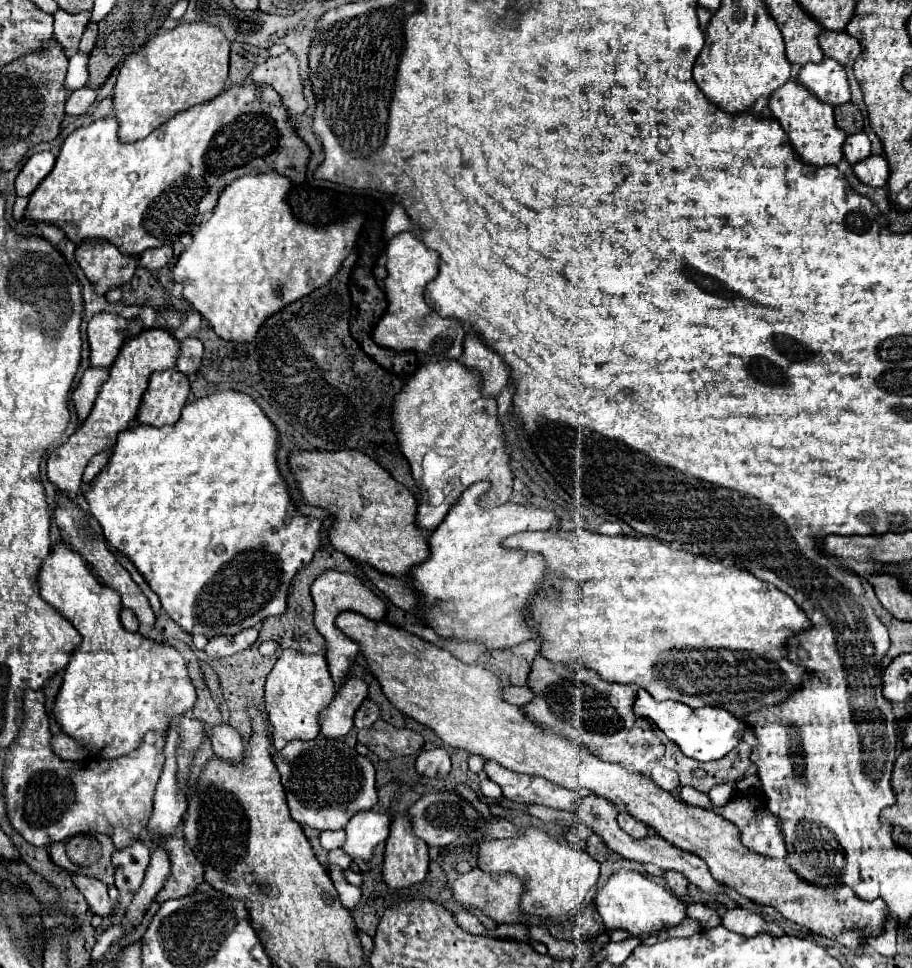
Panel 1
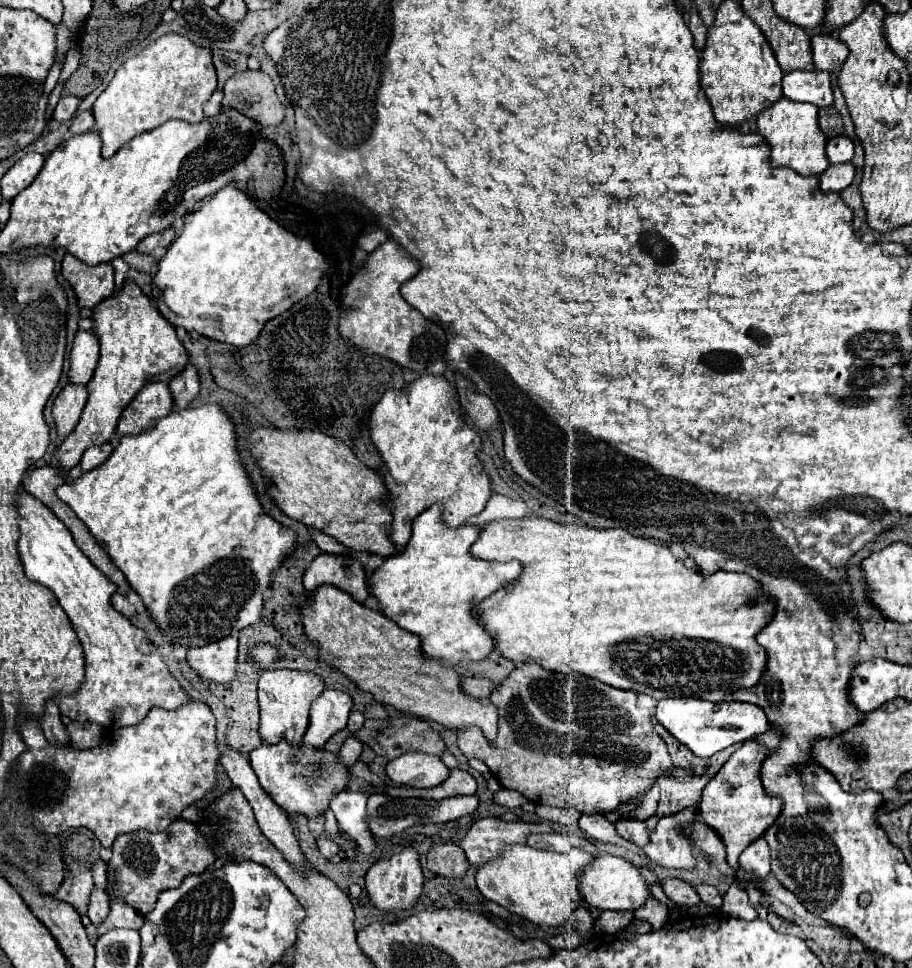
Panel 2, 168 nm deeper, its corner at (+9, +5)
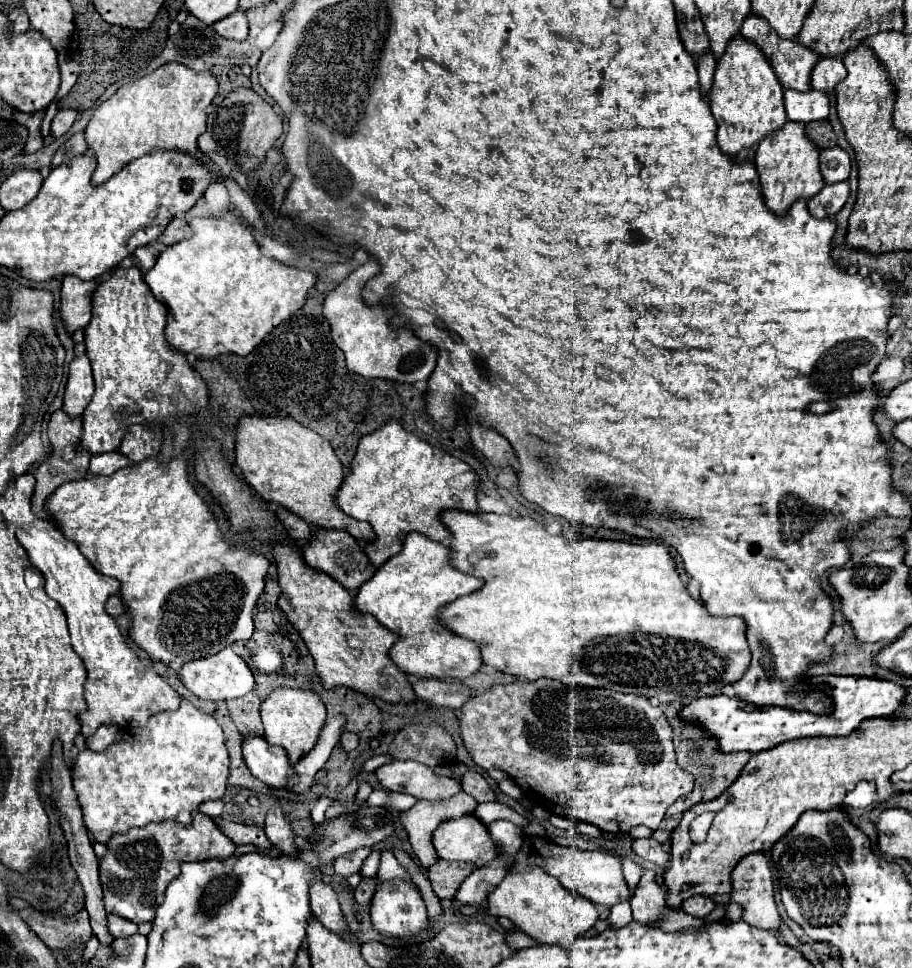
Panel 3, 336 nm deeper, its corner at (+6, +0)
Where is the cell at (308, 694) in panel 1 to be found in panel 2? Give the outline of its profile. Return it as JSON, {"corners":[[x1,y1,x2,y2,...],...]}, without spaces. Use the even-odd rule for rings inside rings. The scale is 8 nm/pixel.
{"corners":[[291,669,265,671,259,679,259,707,261,707,259,735,261,739,265,743,289,741,291,745,299,745,303,741,307,723,309,723,311,703,323,693,323,689,325,685,315,673,291,671]]}

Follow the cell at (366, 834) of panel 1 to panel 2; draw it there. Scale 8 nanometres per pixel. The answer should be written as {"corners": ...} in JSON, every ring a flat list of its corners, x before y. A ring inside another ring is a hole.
{"corners":[[341,791,331,799,329,807,333,809,337,823,347,837,355,839,355,843,359,843,361,847,369,847,369,843,375,843,375,839,367,831,367,821,365,821,367,795,365,793]]}

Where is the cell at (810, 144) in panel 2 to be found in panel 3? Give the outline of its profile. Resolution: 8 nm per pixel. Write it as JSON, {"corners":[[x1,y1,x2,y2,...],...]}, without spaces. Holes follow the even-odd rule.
{"corners":[[786,122,782,128,770,132,756,150,756,170,760,174,762,194,766,200,766,206,772,208,776,214,784,214,786,208,796,198,812,198,824,188,824,178,818,166,820,150,810,142,806,136,806,124,804,122]]}

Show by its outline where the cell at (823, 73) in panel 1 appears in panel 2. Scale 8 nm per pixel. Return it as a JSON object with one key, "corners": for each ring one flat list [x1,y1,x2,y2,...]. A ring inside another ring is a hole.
{"corners":[[791,71,783,77,783,95,791,101,829,107,833,103,831,79,825,71]]}

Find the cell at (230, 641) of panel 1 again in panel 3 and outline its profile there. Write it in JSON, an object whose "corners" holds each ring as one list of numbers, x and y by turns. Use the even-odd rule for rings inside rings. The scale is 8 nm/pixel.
{"corners":[[228,646,224,650,220,650,214,656,208,658,200,658,200,660,192,660,188,664,182,666,182,670,178,672,182,684,198,698,204,700,228,700,228,698,238,698,244,696,250,688,254,688,254,676,250,672,250,668,246,666,246,662]]}

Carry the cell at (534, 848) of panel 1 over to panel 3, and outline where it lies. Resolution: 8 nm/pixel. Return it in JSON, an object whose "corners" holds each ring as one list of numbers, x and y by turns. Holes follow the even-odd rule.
{"corners":[[534,866,524,872,508,872,506,878,488,894,488,912,510,918,522,932,542,944,560,944,570,948,576,936,588,932,598,920,596,906,588,898,574,894,544,868]]}

